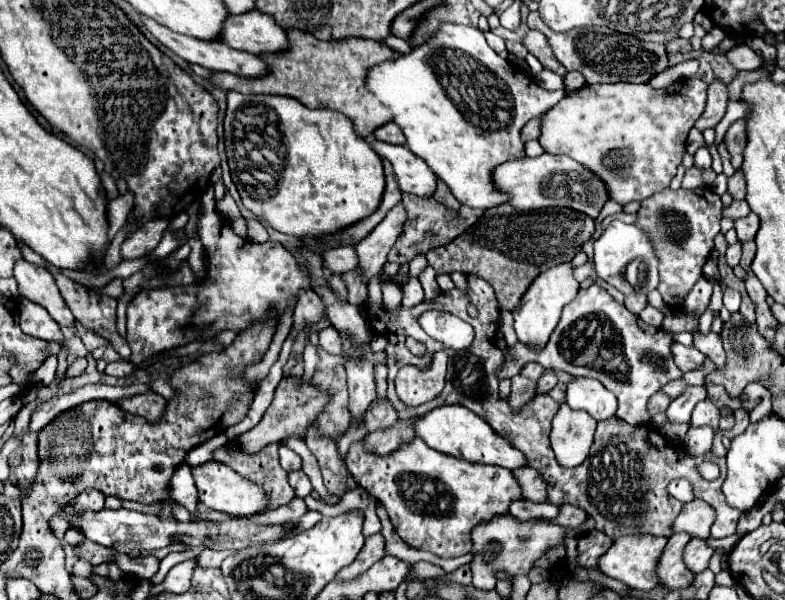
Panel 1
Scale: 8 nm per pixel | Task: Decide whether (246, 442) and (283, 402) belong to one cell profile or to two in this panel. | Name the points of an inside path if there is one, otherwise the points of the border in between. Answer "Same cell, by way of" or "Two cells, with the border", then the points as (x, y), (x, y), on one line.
Same cell, by way of (250, 437)

